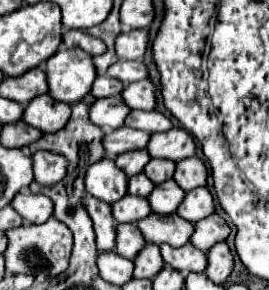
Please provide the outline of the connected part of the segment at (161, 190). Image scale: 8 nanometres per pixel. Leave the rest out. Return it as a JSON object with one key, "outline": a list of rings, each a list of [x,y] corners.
{"outline":[[[167,180],[167,182],[161,182],[155,186],[155,190],[147,196],[149,204],[151,204],[151,210],[157,212],[157,214],[173,214],[179,206],[179,202],[183,200],[183,190],[173,182],[173,180]]]}

